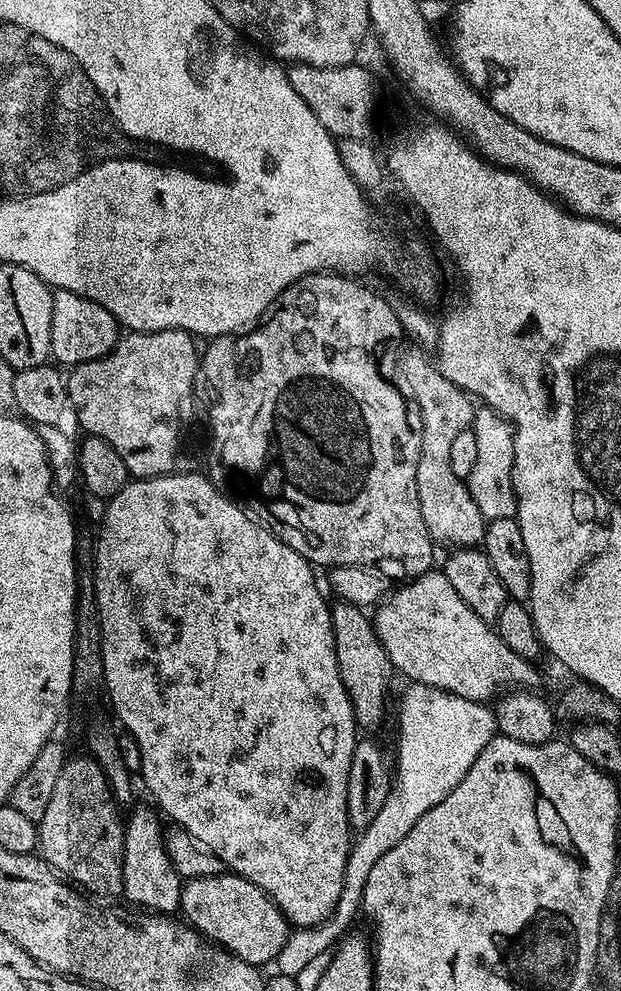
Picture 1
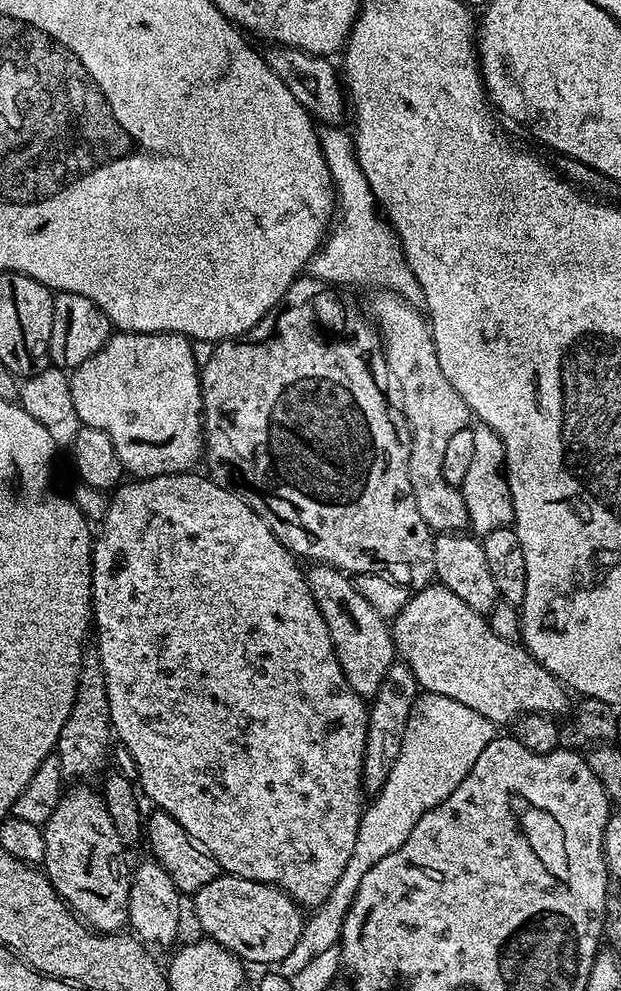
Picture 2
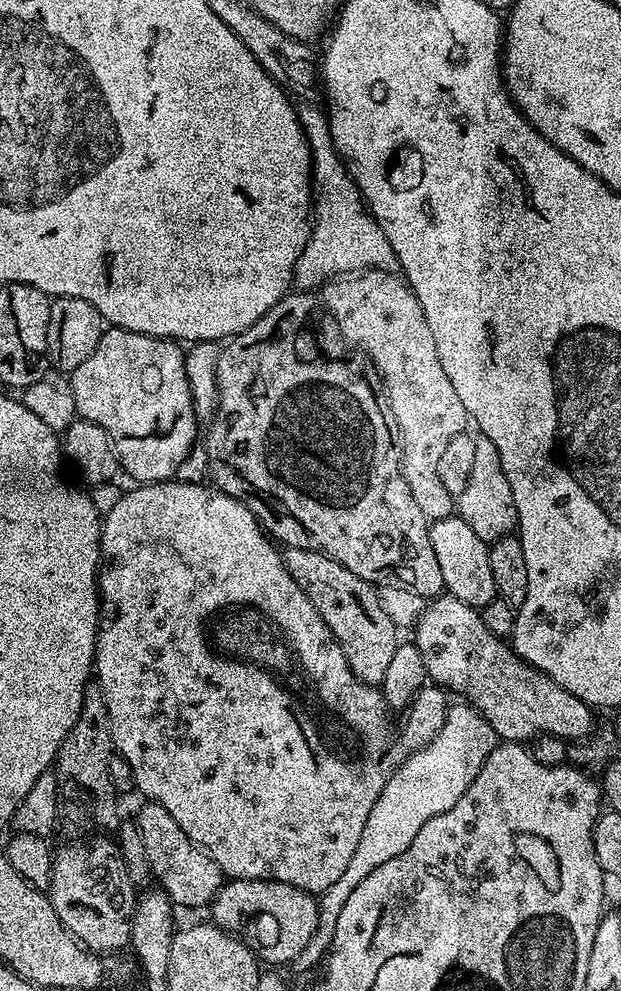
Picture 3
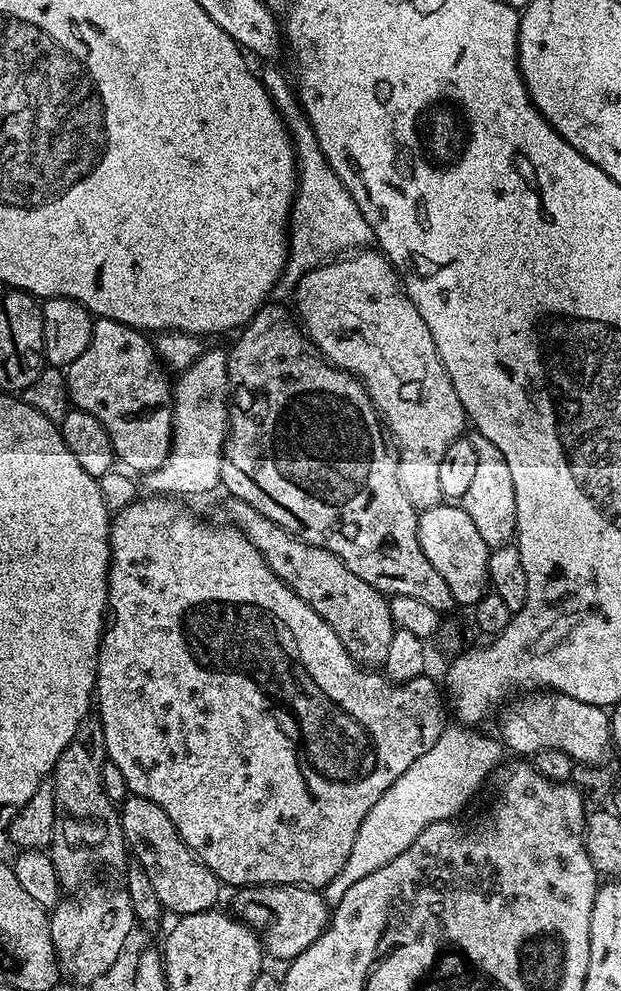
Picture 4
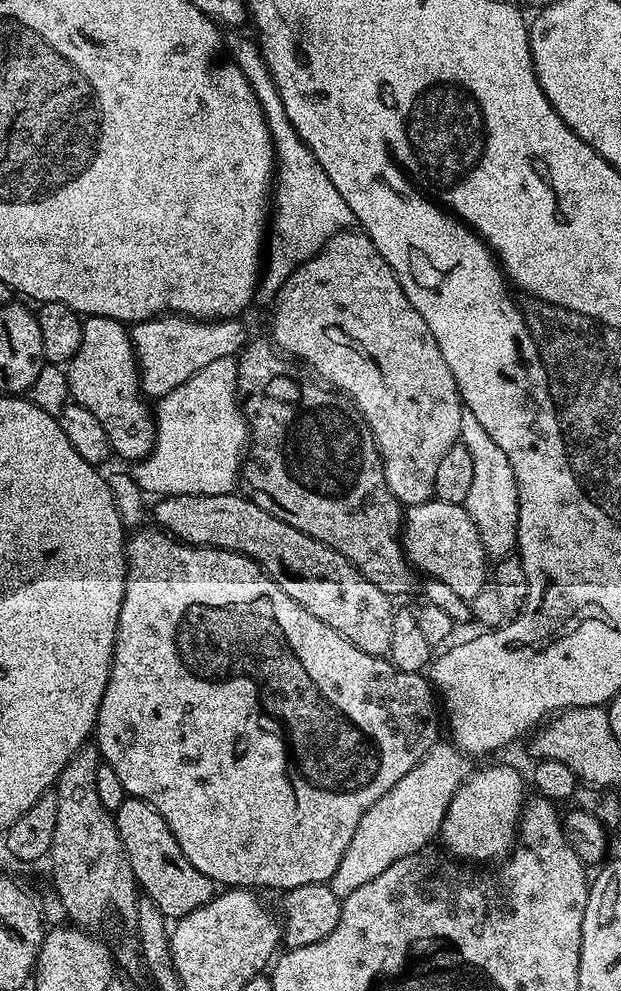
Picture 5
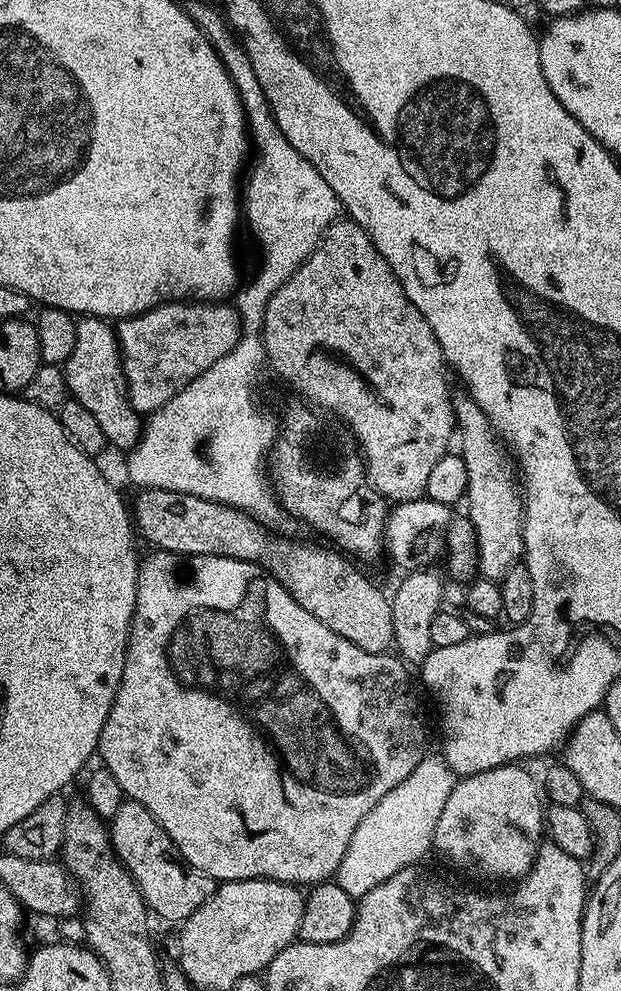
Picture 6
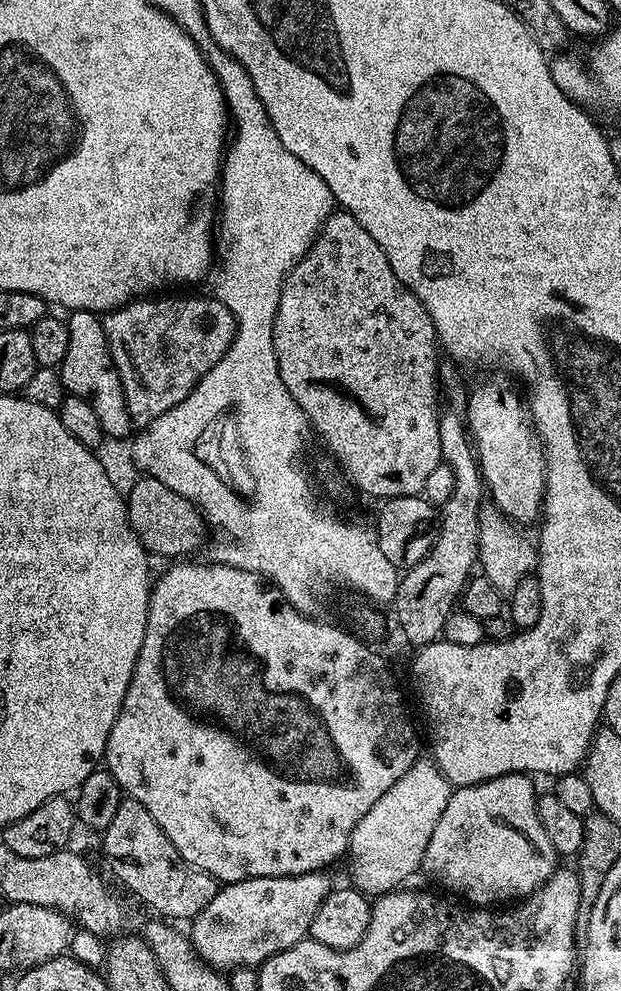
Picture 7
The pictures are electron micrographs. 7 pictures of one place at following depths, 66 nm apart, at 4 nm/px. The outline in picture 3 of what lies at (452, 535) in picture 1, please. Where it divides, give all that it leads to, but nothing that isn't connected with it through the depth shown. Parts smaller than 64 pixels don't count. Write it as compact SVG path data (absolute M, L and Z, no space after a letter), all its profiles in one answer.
M365 268L362 272L329 280L323 292L324 304L328 307L333 322L340 327L341 334L372 359L372 364L384 383L384 392L388 395L386 408L398 433L400 467L404 470L406 486L410 486L410 494L414 494L414 502L418 502L418 510L422 510L429 521L453 515L454 498L438 479L438 462L450 443L450 438L469 427L470 417L466 406L462 406L462 398L458 398L454 391L450 378L446 378L442 362L438 362L438 346L434 346L434 334L430 334L430 322L426 322L426 314L418 298L396 272L383 272L377 268Z

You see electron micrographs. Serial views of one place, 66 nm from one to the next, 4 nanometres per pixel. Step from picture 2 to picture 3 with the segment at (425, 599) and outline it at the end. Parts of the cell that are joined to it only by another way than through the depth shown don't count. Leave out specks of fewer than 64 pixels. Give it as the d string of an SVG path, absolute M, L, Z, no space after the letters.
M447 594L429 599L424 605L424 613L416 619L415 632L414 643L424 659L427 679L449 693L461 692L464 695L461 697L486 718L501 741L531 742L541 736L555 736L569 742L580 740L593 731L590 705L570 694L570 690L558 686L554 678L539 672L533 664L527 664L501 637L486 630L486 622L482 622L479 611L466 602Z

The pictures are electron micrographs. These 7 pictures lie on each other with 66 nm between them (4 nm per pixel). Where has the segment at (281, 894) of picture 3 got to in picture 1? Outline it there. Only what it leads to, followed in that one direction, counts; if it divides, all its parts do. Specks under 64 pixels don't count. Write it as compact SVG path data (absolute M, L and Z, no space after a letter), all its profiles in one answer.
M227 870L218 876L199 876L193 880L184 880L180 890L179 911L184 912L183 919L201 936L207 936L211 943L225 948L247 964L271 965L276 959L278 950L286 946L286 938L290 934L288 919L284 917L282 910L273 902L271 896L258 886L254 886L254 882Z

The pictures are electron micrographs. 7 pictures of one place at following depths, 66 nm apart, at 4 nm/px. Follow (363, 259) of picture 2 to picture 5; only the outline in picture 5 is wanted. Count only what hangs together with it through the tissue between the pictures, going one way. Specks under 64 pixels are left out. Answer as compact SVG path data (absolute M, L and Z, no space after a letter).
M240 30L225 31L223 37L230 58L238 70L242 70L260 100L266 126L272 132L272 146L276 149L274 191L270 196L270 235L266 240L266 276L280 282L305 260L317 256L329 238L351 229L354 224L352 211L346 206L346 198L338 194L334 182L326 178L326 170L318 166L318 158L314 158L306 142L298 138L290 118L286 118L286 106L282 106L282 98L278 98L274 78L260 56L259 43L252 38L247 40Z

